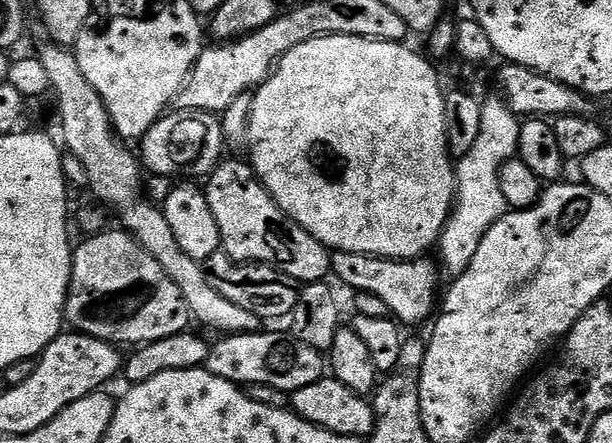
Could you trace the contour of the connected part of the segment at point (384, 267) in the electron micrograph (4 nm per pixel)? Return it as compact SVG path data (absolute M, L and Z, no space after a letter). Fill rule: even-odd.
M335 251L332 255L332 275L333 278L338 278L344 286L351 287L351 292L363 291L380 297L380 301L384 301L384 305L388 305L391 316L399 324L422 323L426 318L429 320L435 314L436 304L440 299L440 287L438 291L440 267L433 258L431 259L430 257L381 259L364 253Z

